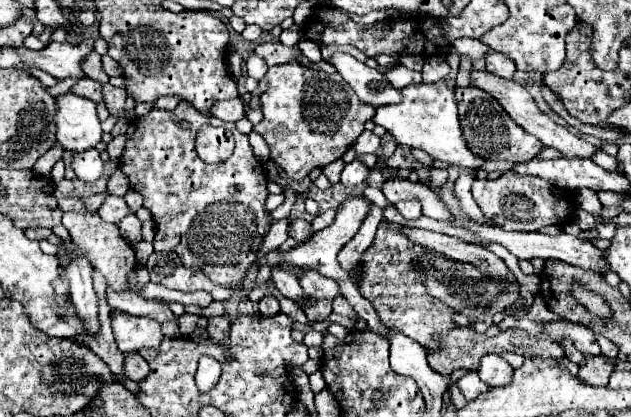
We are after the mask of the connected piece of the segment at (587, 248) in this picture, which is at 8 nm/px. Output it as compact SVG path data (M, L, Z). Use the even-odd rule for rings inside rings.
M469 221L467 225L469 231L473 231L477 237L485 239L485 241L495 241L495 243L501 243L503 247L507 247L515 257L519 259L531 259L531 257L541 257L541 259L547 259L547 257L555 257L555 259L561 259L565 263L571 263L575 267L583 267L583 269L591 269L591 271L599 271L599 273L607 273L609 271L609 265L605 261L605 251L599 251L593 243L589 241L579 241L577 237L573 235L567 235L567 233L559 233L555 237L551 235L541 235L541 233L507 233L503 231L501 227L487 227L487 225L479 225L475 221Z

